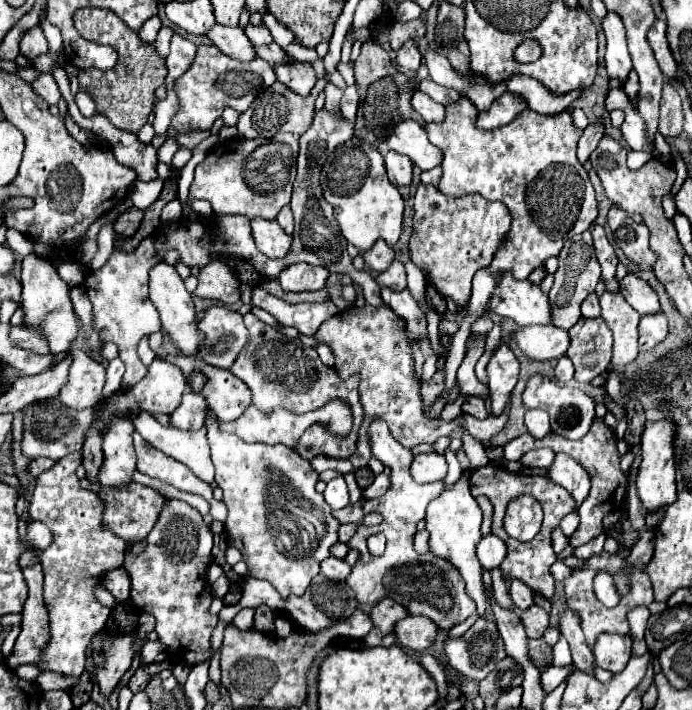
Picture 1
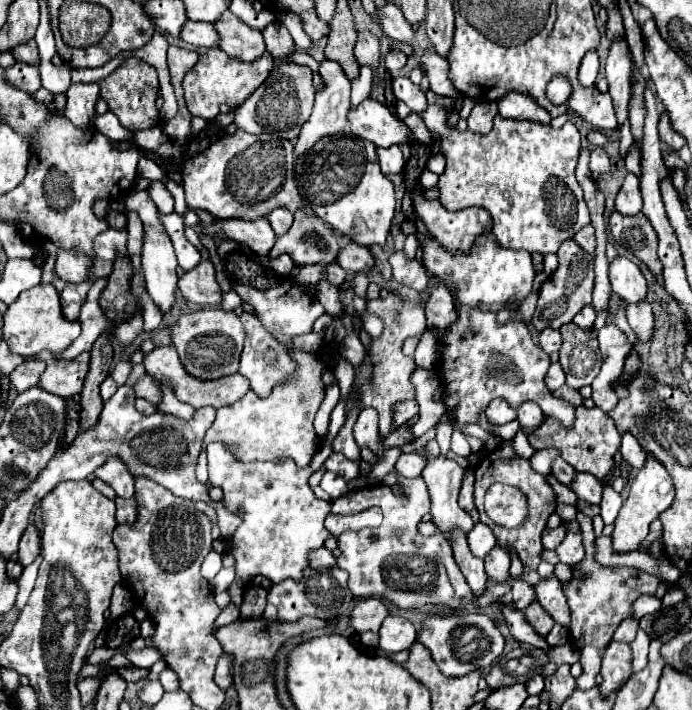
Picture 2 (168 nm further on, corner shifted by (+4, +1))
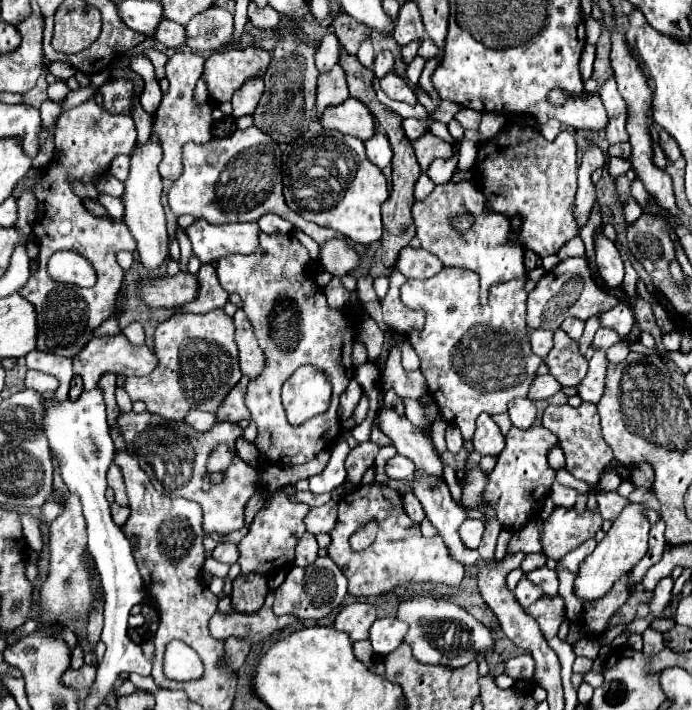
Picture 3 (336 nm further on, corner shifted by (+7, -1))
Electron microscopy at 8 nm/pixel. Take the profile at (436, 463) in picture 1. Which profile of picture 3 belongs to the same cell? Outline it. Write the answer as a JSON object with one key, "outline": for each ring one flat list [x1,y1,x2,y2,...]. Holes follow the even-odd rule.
{"outline":[[395,455,385,465,385,473,391,479,409,479,413,475,413,471,415,471,415,465,411,463,411,459,407,459,403,455]]}

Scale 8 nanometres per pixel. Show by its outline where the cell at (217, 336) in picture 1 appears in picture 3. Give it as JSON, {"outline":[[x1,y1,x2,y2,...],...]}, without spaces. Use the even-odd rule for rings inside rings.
{"outline":[[215,309,205,315,177,313,163,321,155,331,157,367,145,377,127,377,125,389,133,401,143,401,149,413,165,419,185,419,191,409,215,413,227,391,241,379,239,355,235,345,233,319]]}

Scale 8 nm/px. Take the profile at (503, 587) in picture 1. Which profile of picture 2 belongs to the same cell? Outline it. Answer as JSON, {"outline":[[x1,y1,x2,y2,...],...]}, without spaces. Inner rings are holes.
{"outline":[[494,547,486,555,484,563,486,563,486,573,488,573,490,581,494,581,494,583,506,583,510,579,510,573,508,573,508,569,510,569,510,555,504,549]]}

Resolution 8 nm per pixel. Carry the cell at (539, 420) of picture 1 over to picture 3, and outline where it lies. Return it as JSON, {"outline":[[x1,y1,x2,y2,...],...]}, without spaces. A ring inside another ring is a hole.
{"outline":[[513,399,509,403,509,417,511,423,519,429,527,429,535,421,535,403,531,399]]}

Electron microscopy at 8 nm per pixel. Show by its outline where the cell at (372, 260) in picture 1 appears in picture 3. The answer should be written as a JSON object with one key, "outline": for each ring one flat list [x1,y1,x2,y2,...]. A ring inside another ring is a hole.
{"outline":[[327,239,319,245,319,261,327,273,343,277,359,265,359,253,345,239]]}

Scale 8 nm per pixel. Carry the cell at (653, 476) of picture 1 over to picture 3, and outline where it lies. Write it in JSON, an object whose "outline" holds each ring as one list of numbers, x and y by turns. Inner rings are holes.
{"outline":[[631,503,623,509,623,513,613,521,613,527,607,531,605,539,601,543,597,543,595,551,579,565,579,571,575,573,575,585,573,585,573,593,583,601,583,603,591,603,597,601,599,597,607,595,607,591,611,591,611,587,625,575,629,573,647,553,647,539,649,539,649,521,647,517,641,513,641,509,645,509,643,505]]}

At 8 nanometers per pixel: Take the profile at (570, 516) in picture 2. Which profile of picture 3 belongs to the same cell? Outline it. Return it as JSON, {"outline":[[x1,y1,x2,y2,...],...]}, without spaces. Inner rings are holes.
{"outline":[[553,483,551,485,551,491,549,491,549,497,553,499,555,505,561,505,561,507,573,507,575,505,575,499,577,499,577,491,571,489,571,487,565,487,561,483]]}

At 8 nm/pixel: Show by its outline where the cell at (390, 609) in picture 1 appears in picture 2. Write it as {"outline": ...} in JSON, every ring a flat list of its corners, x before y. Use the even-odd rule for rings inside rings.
{"outline":[[362,599,354,611,352,611,352,627,358,631,358,633,364,633,364,631,374,631,378,633,382,621,390,615,388,607,384,605,384,601,380,599]]}

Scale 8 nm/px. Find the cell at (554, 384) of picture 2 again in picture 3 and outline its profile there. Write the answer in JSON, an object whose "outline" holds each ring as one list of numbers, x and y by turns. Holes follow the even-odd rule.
{"outline":[[539,375,535,379,535,383,531,383,531,391,529,391,529,399,531,401,539,401,539,399,549,399,553,397,557,391,561,391,561,385,553,379,553,375]]}

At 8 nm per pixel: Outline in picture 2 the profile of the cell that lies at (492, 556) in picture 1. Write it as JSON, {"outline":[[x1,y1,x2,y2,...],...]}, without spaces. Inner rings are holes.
{"outline":[[476,523,474,529,472,529,470,535,468,535,468,545,470,545,470,551,472,551,476,557,484,559,486,553,490,553,490,549,494,549,496,537,494,537,494,533,492,533,492,529,490,529,488,525]]}

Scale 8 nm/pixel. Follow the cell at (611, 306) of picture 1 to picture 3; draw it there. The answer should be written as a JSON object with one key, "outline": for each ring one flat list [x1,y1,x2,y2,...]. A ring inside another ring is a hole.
{"outline":[[603,349,595,351,589,361,589,371,583,379,583,383,577,385,577,395,583,401,599,403,603,391,605,391,605,371,607,371,607,353]]}

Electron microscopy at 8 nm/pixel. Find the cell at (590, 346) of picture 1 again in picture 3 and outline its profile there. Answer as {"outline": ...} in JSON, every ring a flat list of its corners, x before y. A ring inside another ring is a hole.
{"outline":[[561,329,555,331,555,345,543,363,563,387,579,385,587,373,587,359,579,353,577,341,563,335]]}

